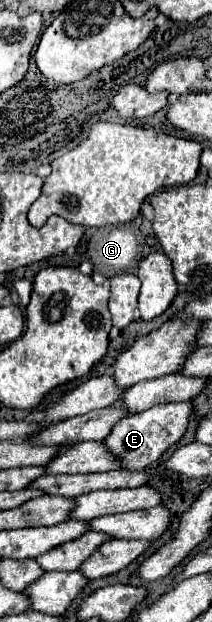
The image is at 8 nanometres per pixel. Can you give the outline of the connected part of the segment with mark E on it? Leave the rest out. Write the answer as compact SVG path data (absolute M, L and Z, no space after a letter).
M190 401L156 405L154 409L146 409L142 413L120 419L112 427L110 435L102 439L102 443L120 461L122 471L142 471L146 465L154 463L170 445L174 445L184 435L190 411L192 411Z

